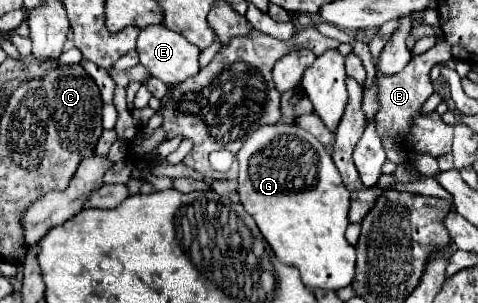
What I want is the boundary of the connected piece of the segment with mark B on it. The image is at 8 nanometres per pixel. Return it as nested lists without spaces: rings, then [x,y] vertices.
[[[441,34],[439,42],[415,56],[399,74],[377,74],[377,102],[379,102],[379,112],[375,116],[377,120],[377,132],[391,132],[399,142],[409,142],[413,144],[413,148],[417,152],[427,152],[431,156],[441,156],[451,152],[451,144],[453,144],[453,128],[449,124],[445,124],[441,120],[441,116],[437,112],[431,114],[421,114],[421,106],[425,104],[425,100],[433,94],[433,84],[429,80],[429,70],[443,62],[449,60],[451,52],[449,52],[449,42],[445,40],[445,36]]]

